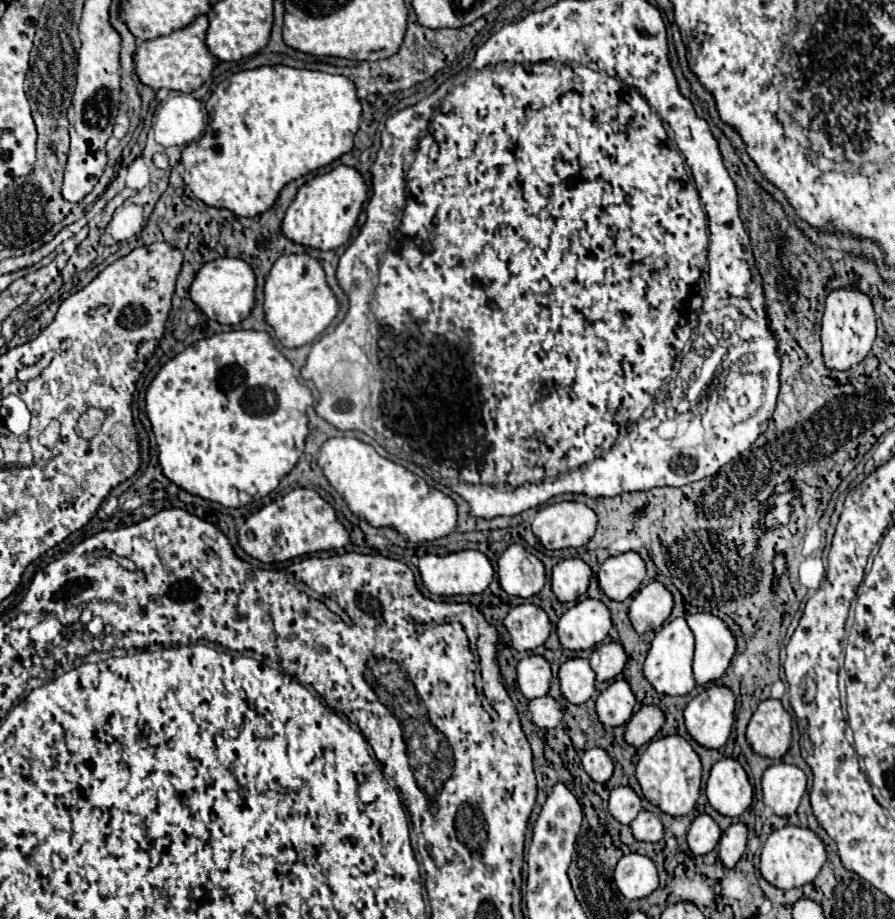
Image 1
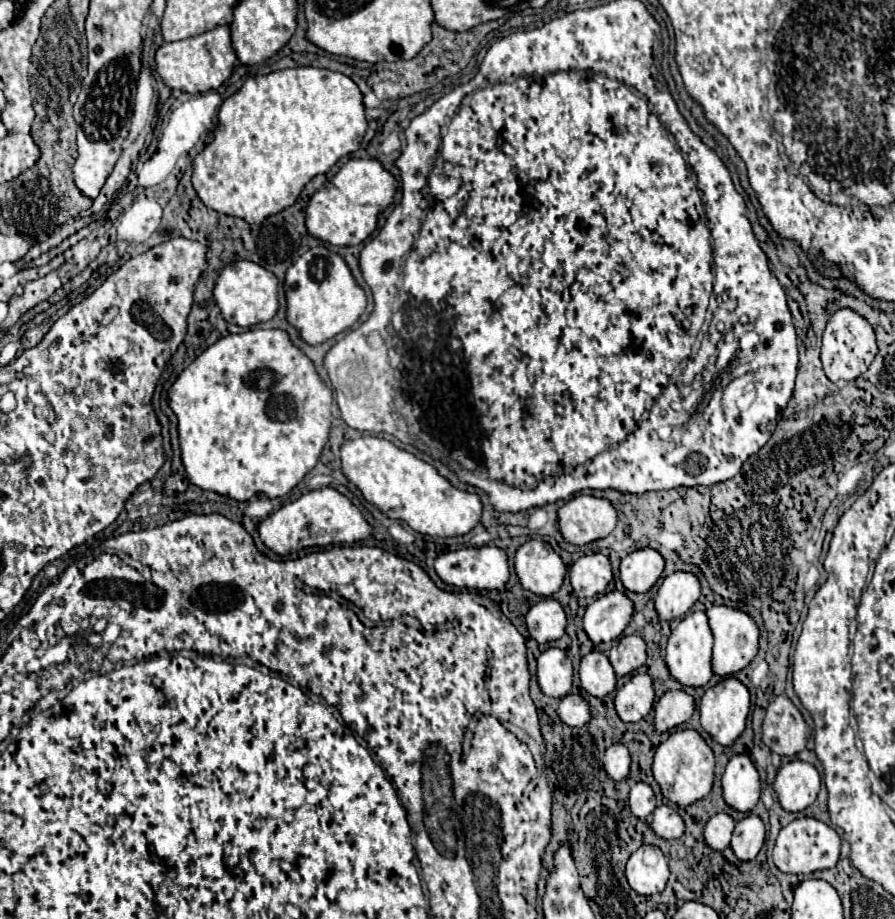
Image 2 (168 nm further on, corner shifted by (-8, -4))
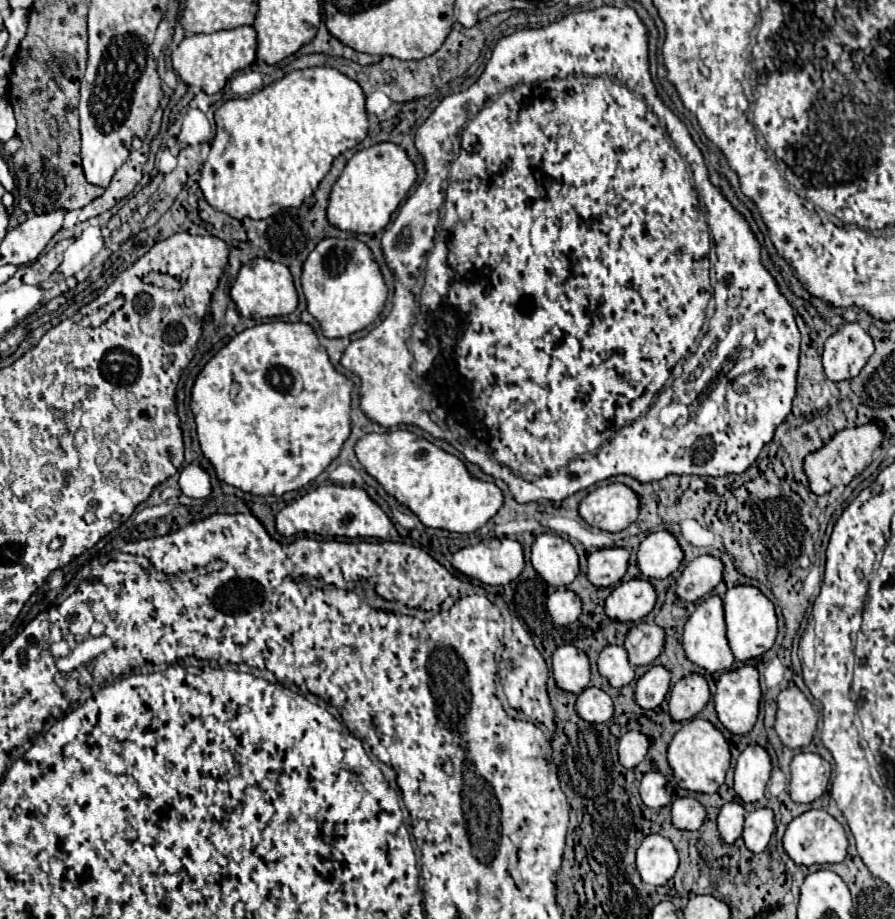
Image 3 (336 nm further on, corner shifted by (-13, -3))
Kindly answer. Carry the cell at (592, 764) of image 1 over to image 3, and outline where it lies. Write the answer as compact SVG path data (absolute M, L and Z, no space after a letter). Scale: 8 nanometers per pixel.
M628 731L620 737L620 747L618 747L618 755L620 755L620 763L624 767L636 767L648 751L650 739L640 733L640 731Z

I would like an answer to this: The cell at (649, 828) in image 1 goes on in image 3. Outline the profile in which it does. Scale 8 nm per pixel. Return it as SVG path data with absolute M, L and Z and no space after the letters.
M680 797L672 803L672 823L678 829L696 831L706 819L706 809L698 799L692 797Z

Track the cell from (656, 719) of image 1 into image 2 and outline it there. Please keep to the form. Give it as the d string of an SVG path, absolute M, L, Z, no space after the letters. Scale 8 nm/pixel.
M681 690L677 692L667 692L659 698L655 704L655 718L653 718L653 728L655 732L663 734L673 730L675 726L687 722L693 716L695 704L693 698Z

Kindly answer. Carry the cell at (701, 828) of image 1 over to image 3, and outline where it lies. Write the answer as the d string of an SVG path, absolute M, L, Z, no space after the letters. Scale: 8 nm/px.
M726 803L718 813L718 831L726 843L734 843L744 829L744 807L740 803Z

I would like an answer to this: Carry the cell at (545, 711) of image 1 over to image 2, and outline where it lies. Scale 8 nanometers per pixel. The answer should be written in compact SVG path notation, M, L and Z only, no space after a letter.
M579 694L563 696L559 700L559 706L557 706L557 716L563 724L575 726L575 728L581 728L591 720L589 704Z

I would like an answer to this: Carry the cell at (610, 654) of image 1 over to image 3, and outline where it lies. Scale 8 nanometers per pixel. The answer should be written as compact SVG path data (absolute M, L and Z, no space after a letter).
M636 623L624 641L632 665L650 665L664 649L666 633L656 623Z

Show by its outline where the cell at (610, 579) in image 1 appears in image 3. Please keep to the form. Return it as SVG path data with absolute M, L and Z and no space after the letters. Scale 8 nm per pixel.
M668 529L650 533L638 549L638 567L648 579L664 579L674 573L684 559L676 535Z

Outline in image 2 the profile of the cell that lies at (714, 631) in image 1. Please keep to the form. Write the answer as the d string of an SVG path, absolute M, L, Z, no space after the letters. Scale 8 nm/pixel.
M713 606L707 610L707 618L709 618L709 628L713 632L715 644L713 644L713 674L725 678L725 676L733 676L739 670L743 670L757 654L759 648L759 630L755 626L755 622L739 610L727 608L727 606Z

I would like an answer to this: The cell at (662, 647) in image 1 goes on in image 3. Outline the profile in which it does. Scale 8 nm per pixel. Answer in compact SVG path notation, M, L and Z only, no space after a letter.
M710 595L704 599L696 611L690 615L690 619L684 625L684 651L686 657L702 667L708 673L716 671L728 671L734 665L734 655L730 653L730 645L726 641L726 625L724 625L724 605L720 595Z

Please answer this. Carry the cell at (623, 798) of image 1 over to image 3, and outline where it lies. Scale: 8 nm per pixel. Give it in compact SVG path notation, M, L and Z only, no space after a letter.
M648 771L642 777L640 785L640 797L646 807L650 809L660 809L672 801L670 789L668 789L668 779L660 771Z

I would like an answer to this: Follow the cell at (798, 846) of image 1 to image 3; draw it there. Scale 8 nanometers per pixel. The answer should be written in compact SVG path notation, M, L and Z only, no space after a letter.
M810 809L792 819L784 833L784 849L796 865L824 865L824 863L840 863L848 851L848 839L844 827L826 811Z

